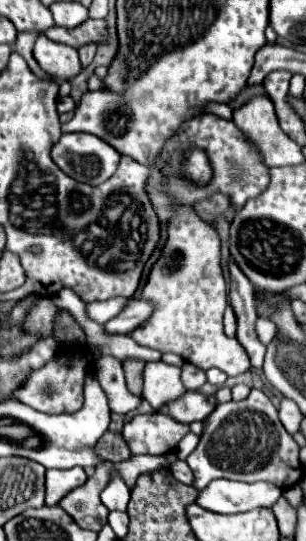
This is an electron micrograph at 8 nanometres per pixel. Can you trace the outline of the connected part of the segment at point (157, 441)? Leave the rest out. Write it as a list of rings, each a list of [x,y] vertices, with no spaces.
[[[151,413],[135,415],[121,431],[133,455],[165,455],[173,453],[177,443],[187,435],[187,427],[169,415]]]

